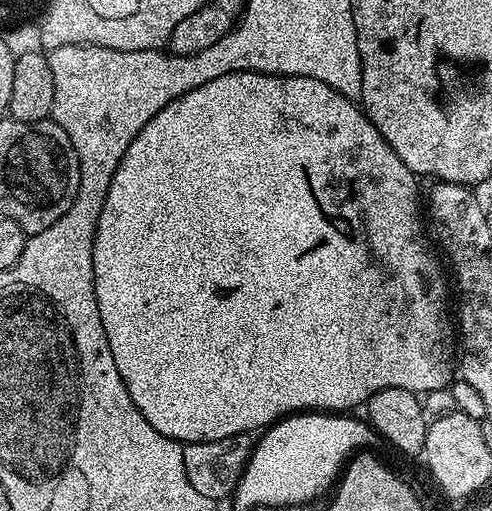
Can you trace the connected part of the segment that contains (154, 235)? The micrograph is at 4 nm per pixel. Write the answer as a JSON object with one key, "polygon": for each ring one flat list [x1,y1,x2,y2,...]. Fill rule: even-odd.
{"polygon":[[234,72,234,73,233,73,233,74,221,74,221,78,213,78,213,82,205,82,205,86,197,86,197,87,196,87,196,88,194,88,194,89,193,89,193,90,189,90,189,91,188,91,188,92,186,92,186,93,185,93,185,94,181,94,181,95,180,95,180,96,178,96,178,98,176,98,176,100,174,100,174,101,173,101,173,102,169,102,169,106,165,106,165,107,164,107,164,108,163,108,163,109,162,109,162,110,160,110,160,112,158,112,158,113,157,113,157,114,153,114,153,118,149,118,149,122,148,122,148,123,147,123,147,124,146,124,146,125,145,125,145,126,144,126,144,127,143,127,143,129,142,129,142,130,141,130,141,134,137,134,137,138,133,138,133,142,129,142,129,150,125,150,125,158,121,158,121,166,117,166,117,174,113,174,113,182,109,182,109,194,105,194,105,206,101,206,101,218,100,218,100,219,99,219,99,221,98,221,98,222,97,222,97,230,96,230,96,231,95,231,95,241,94,241,94,242,93,242,93,278,94,278,94,279,95,279,95,293,96,293,96,294,97,294,97,310,98,310,98,311,99,311,99,313,100,313,100,314,101,314,101,326,105,326,105,338,109,338,109,350,113,350,113,362,117,362,117,374,121,374,121,382,125,382,125,390,129,390,129,398,133,398,133,402,134,402,134,403,135,403,135,405,136,405,136,406,137,406,137,410,141,410,141,414,145,414,145,422,149,422,149,426,153,426,153,430,157,430,157,431,158,431,158,432,160,432,160,433,161,433,161,434,165,434,165,435,166,435,166,436,168,436,168,437,169,437,169,438,173,438,173,439,174,439,174,440,178,440,178,441,179,441,179,443,180,443,180,444,182,444,182,445,185,445,185,444,200,444,200,443,201,443,201,442,209,442,209,441,210,441,210,440,216,440,216,439,217,439,217,438,229,438,229,437,230,437,230,436,232,436,232,435,233,435,233,434,241,434,241,433,242,433,242,432,250,432,250,433,252,433,252,434,255,434,255,433,258,433,258,432,259,432,259,431,260,431,260,430,266,430,266,429,268,429,268,428,270,428,270,427,271,427,271,425,272,425,272,424,274,424,274,423,276,423,276,422,278,422,278,421,280,421,280,420,282,420,282,419,284,419,284,418,286,418,286,417,288,417,288,416,290,416,290,415,292,415,292,414,303,414,303,413,306,413,306,412,307,412,307,411,308,411,308,410,322,410,322,411,324,411,324,412,326,412,326,413,328,413,328,414,343,414,343,413,346,413,346,412,347,412,347,411,348,411,348,410,355,410,355,409,351,409,351,408,355,408,355,407,357,407,357,406,358,406,358,404,359,404,359,407,360,407,360,406,363,406,363,405,366,405,366,403,367,403,367,400,368,400,368,398,370,398,370,397,371,397,371,396,372,396,372,395,373,395,373,394,377,394,377,393,378,393,378,392,380,392,380,391,381,391,381,390,389,390,389,389,390,389,390,388,400,388,400,389,401,389,401,390,409,390,409,391,410,391,410,392,414,392,414,393,416,393,416,394,424,394,424,393,423,393,423,392,439,392,439,391,441,391,441,390,442,390,442,388,443,388,443,387,444,387,444,388,443,388,443,391,444,391,444,389,446,389,446,388,447,388,447,387,448,387,448,385,450,385,450,384,451,384,451,383,452,383,452,380,453,380,453,377,454,377,454,376,455,376,455,375,456,375,456,372,457,372,457,328,456,328,456,325,455,325,455,324,454,324,454,323,453,323,453,312,452,312,452,309,451,309,451,312,450,312,450,310,449,310,449,309,447,309,447,280,446,280,446,278,445,278,445,277,443,277,443,268,442,268,442,266,441,266,441,265,439,265,439,260,438,260,438,258,437,258,437,257,435,257,435,252,436,252,436,249,435,249,435,248,434,248,434,247,433,247,433,244,432,244,432,248,433,248,433,249,431,249,431,244,430,244,430,242,429,242,429,241,427,241,427,232,426,232,426,230,425,230,425,229,423,229,423,220,424,220,424,224,425,224,425,212,424,212,424,209,423,209,423,208,422,208,422,207,421,207,421,196,420,196,420,200,419,200,419,184,418,184,418,183,419,183,419,184,420,184,420,181,419,181,419,180,418,180,418,179,417,179,417,177,416,177,416,175,415,175,415,173,413,173,413,172,411,172,411,171,410,171,410,170,409,170,409,166,405,166,405,162,401,162,401,158,397,158,397,154,393,154,393,150,392,150,392,149,391,149,391,147,390,147,390,146,389,146,389,142,385,142,385,138,381,138,381,134,380,134,380,133,379,133,379,131,378,131,378,130,377,130,377,126,373,126,373,122,372,122,372,121,371,121,371,119,369,119,369,117,368,117,368,116,366,116,366,114,364,114,364,112,363,112,363,110,362,110,362,107,360,107,360,105,359,105,359,104,358,104,358,103,356,103,356,101,354,101,354,100,350,100,350,99,349,99,349,98,348,98,348,97,347,97,347,96,343,96,343,95,341,95,341,93,339,93,339,92,338,92,338,91,337,91,337,90,333,90,333,86,325,86,325,82,317,82,317,78,305,78,305,77,304,77,304,76,274,76,274,75,273,75,273,74,261,74,261,73,260,73,260,72]]}

